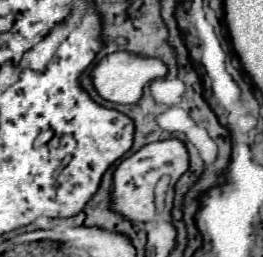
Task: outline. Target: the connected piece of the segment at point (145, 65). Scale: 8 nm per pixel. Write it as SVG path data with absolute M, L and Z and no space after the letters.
M114 52L102 58L100 64L94 68L92 82L104 100L110 100L116 104L134 104L142 98L146 84L150 84L156 78L164 78L166 74L168 70L158 70L156 58L142 58L128 52Z

